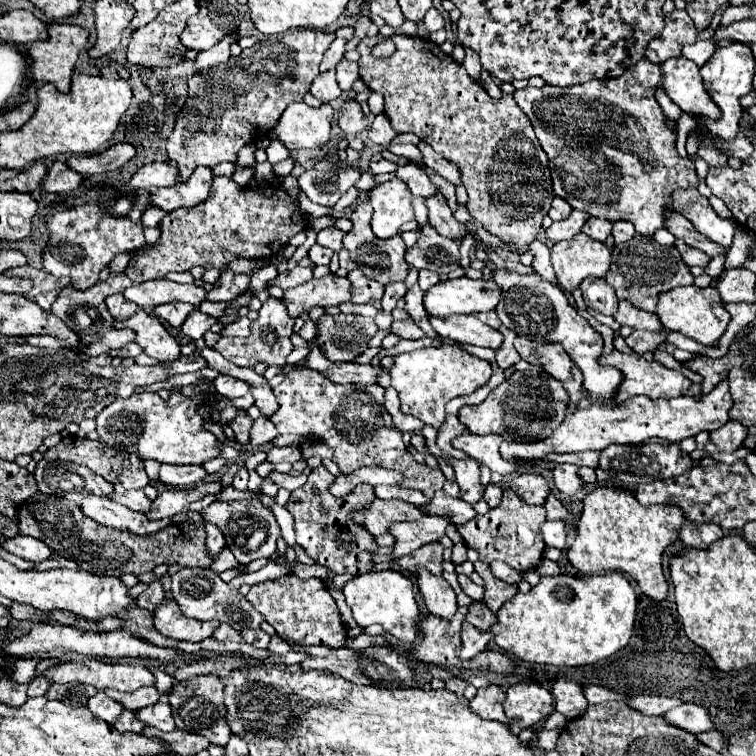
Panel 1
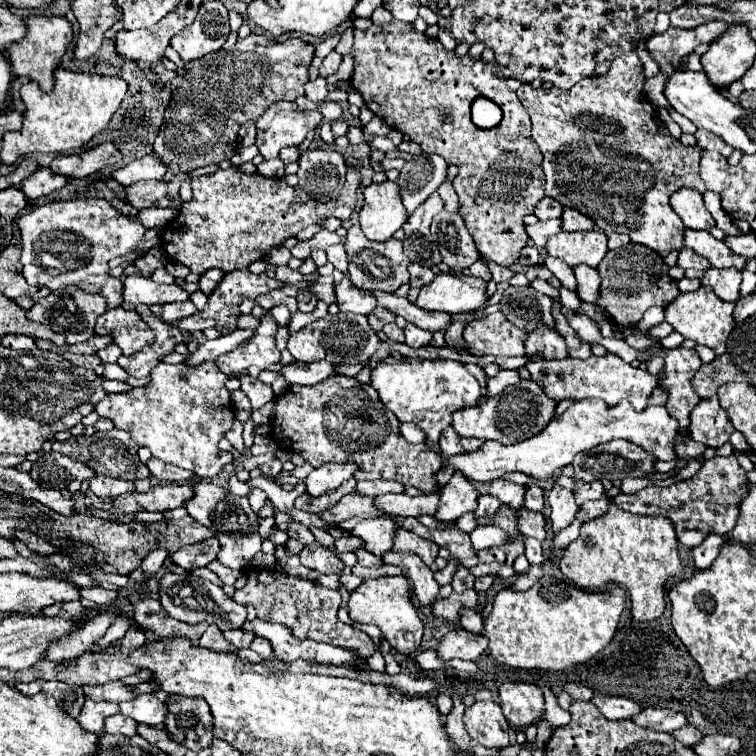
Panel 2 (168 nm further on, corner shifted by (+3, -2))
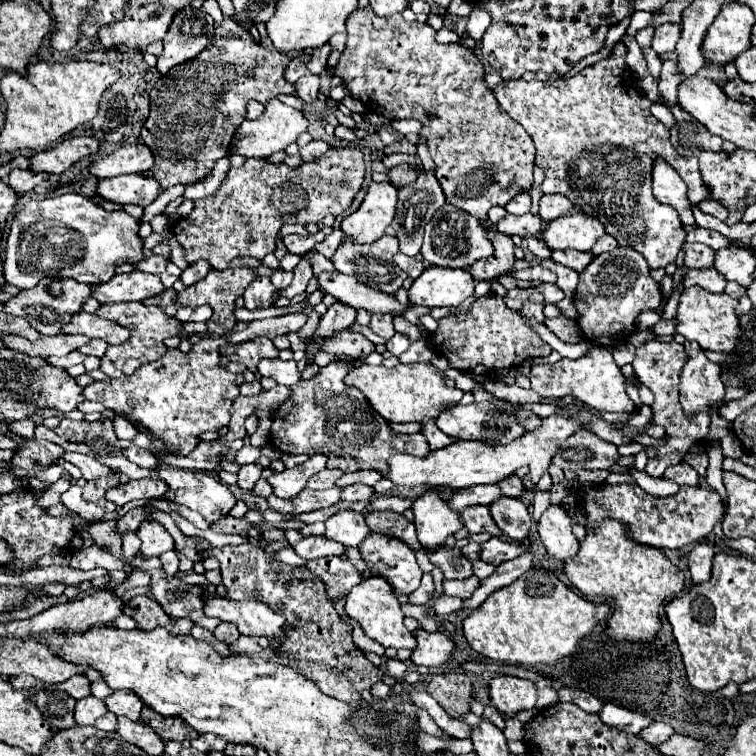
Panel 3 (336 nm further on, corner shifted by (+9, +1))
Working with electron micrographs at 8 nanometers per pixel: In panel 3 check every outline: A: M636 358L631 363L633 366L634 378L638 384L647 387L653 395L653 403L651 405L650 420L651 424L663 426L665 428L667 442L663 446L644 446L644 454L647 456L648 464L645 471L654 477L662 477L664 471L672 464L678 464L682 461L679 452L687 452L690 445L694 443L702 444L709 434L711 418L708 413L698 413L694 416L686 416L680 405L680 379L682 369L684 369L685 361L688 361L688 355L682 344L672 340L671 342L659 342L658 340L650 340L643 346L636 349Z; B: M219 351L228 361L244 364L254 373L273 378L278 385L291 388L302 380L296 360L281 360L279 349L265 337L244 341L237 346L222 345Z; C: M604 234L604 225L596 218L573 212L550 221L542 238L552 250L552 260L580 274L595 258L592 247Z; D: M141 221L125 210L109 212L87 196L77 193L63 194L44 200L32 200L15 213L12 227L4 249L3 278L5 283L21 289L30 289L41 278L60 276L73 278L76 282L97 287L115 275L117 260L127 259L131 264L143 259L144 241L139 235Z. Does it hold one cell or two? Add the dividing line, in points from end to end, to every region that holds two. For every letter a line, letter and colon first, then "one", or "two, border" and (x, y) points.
A: one
B: two, border (278, 357), (263, 358), (257, 364), (257, 371)
C: two, border (552, 251), (570, 248), (590, 252)
D: one

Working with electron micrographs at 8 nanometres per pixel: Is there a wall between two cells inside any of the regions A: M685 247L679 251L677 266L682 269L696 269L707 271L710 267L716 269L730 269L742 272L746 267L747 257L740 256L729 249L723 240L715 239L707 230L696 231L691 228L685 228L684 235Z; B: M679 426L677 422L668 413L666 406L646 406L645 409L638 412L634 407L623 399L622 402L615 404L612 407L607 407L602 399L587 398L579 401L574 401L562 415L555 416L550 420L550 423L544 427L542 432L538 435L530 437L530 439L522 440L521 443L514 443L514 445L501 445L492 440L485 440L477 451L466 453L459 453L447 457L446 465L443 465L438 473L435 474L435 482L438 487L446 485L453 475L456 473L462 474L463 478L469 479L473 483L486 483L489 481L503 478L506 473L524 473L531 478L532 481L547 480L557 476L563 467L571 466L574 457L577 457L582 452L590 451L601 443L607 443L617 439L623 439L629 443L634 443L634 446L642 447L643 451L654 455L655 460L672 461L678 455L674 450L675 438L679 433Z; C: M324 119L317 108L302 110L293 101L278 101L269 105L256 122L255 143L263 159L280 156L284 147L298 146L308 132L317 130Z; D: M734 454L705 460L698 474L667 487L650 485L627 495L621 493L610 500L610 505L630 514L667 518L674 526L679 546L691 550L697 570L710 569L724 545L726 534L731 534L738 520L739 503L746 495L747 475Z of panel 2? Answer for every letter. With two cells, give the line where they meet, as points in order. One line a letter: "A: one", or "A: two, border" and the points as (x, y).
A: two, border (685, 246), (702, 254), (711, 266)
B: one
C: one
D: two, border (722, 536), (717, 533), (710, 533), (700, 544), (690, 549)

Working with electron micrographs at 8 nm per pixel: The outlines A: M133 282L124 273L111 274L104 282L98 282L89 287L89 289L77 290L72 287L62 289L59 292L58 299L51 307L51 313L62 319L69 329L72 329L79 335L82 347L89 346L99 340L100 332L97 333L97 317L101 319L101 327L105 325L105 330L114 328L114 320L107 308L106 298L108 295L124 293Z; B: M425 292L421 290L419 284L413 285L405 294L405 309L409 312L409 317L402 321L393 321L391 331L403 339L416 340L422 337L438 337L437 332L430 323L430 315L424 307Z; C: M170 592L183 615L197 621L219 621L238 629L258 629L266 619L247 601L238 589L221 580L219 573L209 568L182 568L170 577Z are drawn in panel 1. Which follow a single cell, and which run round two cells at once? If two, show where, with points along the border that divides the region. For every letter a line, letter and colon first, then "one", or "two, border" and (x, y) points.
A: one
B: two, border (409, 316), (420, 326), (425, 336)
C: one

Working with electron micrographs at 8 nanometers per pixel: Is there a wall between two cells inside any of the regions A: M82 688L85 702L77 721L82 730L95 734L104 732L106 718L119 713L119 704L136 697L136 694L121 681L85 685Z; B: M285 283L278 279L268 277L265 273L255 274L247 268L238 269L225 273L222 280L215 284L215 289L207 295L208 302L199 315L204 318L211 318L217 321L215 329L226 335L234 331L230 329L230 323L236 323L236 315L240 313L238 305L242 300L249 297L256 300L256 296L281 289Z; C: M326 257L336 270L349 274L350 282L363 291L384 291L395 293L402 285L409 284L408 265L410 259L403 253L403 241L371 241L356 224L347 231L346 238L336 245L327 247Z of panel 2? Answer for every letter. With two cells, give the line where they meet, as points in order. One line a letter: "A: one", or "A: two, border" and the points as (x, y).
A: two, border (85, 698), (108, 700), (118, 704)
B: one
C: two, border (343, 240), (348, 263), (347, 273)

